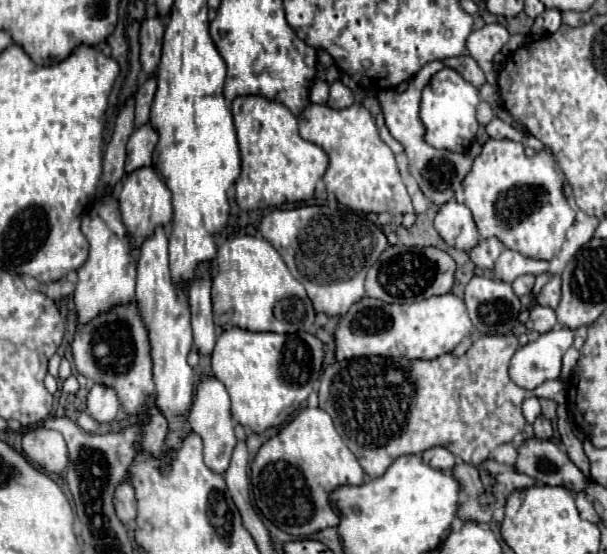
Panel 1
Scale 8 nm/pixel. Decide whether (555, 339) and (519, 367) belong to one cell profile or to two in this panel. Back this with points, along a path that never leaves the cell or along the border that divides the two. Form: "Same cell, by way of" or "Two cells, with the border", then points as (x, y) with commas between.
Same cell, by way of (535, 348)

